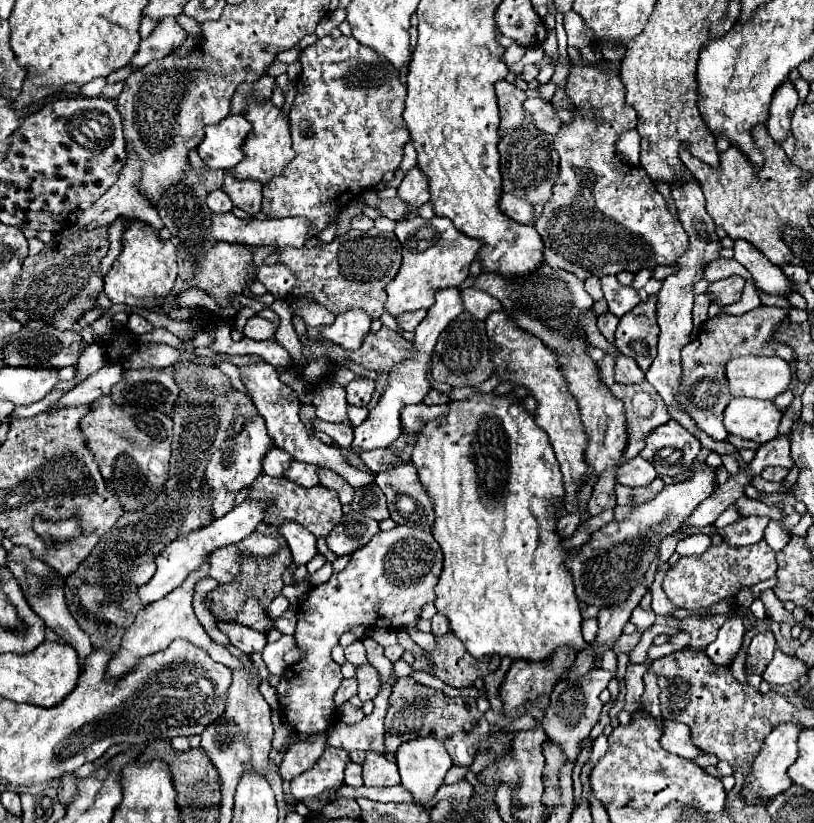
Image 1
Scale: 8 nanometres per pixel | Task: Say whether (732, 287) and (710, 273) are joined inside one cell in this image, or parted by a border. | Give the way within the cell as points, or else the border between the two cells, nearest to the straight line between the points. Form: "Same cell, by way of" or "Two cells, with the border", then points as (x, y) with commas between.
Two cells, with the border (711, 283), (717, 282), (717, 280), (722, 280), (723, 278), (728, 278), (729, 276), (734, 275), (742, 276), (743, 278), (745, 278), (746, 282)

